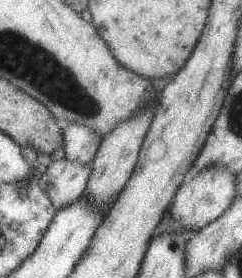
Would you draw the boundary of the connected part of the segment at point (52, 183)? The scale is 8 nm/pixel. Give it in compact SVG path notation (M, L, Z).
M70 158L54 160L48 164L46 172L36 180L38 186L48 194L54 208L66 208L82 198L88 178L92 172L92 164L80 164Z

